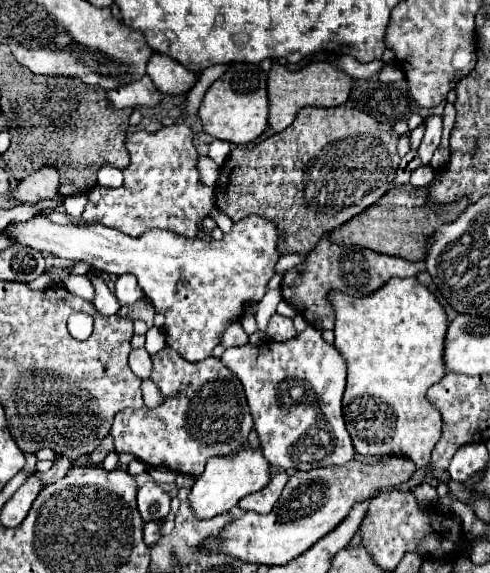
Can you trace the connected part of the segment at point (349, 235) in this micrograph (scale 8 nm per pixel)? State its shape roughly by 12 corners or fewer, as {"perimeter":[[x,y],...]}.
{"perimeter":[[431,185],[391,187],[329,231],[337,245],[423,261],[427,235],[467,197],[427,201]]}

